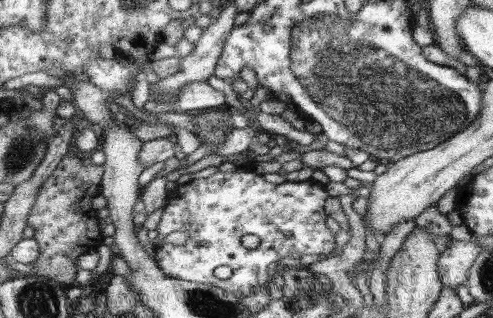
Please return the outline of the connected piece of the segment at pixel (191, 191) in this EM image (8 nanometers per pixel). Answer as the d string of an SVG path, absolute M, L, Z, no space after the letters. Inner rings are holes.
M237 169L236 171L230 171L228 173L220 172L218 170L208 178L191 179L187 183L178 184L172 191L167 193L167 201L165 203L166 207L164 207L163 209L161 220L157 226L157 237L160 240L164 239L166 235L172 233L172 231L180 230L187 230L189 237L183 245L164 243L155 246L154 259L158 260L158 265L162 267L162 271L165 273L165 275L174 280L180 279L184 281L206 283L221 288L227 293L234 293L240 298L246 295L251 295L253 293L253 290L258 287L258 285L264 286L266 284L266 281L268 281L268 273L266 273L266 267L268 267L270 263L274 263L274 261L280 261L282 257L290 256L291 253L295 251L298 251L298 253L301 253L302 255L324 255L329 254L331 251L334 251L334 235L332 235L332 231L328 229L326 225L324 225L324 219L326 219L326 213L324 213L324 201L326 201L328 197L330 197L330 195L326 193L324 184L320 185L320 182L314 181L313 179L305 182L281 180L281 182L273 181L272 183L268 183L268 181L264 181L264 177L262 177L262 175L258 175L258 173L254 173L254 171L240 171L240 169ZM246 233L258 235L258 237L260 238L260 244L255 249L248 249L242 244L242 237L244 237ZM222 265L229 265L232 268L232 277L228 277L228 279L218 279L218 277L214 275L214 269L216 269L216 267L222 267Z

